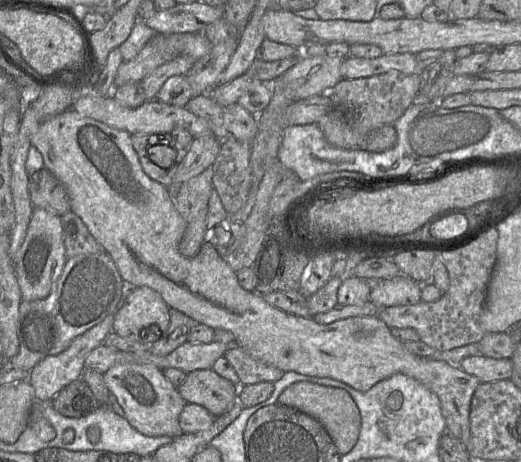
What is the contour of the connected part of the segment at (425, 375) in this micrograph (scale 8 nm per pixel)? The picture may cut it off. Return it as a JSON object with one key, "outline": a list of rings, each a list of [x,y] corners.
{"outline":[[[68,109],[46,119],[32,136],[31,144],[41,153],[45,167],[66,188],[70,210],[82,219],[95,240],[113,259],[126,285],[152,288],[162,296],[169,308],[213,330],[231,332],[235,343],[253,359],[283,372],[294,371],[307,376],[335,379],[359,392],[367,392],[376,383],[398,373],[412,377],[437,395],[446,422],[446,432],[467,445],[471,435],[471,398],[477,386],[482,383],[479,378],[466,373],[458,365],[410,353],[403,343],[391,335],[390,328],[378,315],[356,316],[330,324],[319,324],[313,318],[293,315],[270,305],[262,295],[240,286],[236,272],[208,241],[203,243],[195,257],[184,257],[178,246],[186,222],[176,210],[170,190],[144,172],[130,133]]]}

